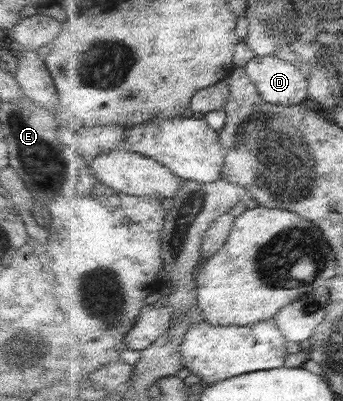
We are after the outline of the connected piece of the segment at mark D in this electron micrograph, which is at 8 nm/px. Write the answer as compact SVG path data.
M277 55L255 56L245 69L265 101L285 106L310 103L307 75Z

